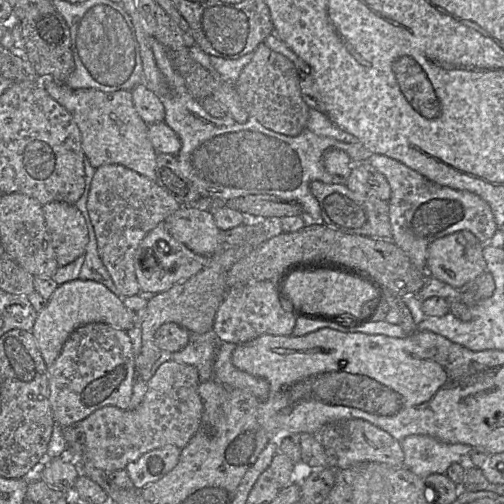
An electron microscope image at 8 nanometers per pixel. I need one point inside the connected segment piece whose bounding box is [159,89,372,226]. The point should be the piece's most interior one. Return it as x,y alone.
224,159

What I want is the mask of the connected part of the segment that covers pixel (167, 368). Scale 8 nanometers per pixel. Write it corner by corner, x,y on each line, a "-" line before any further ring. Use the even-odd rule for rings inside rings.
170,360
161,364
147,381
147,391
141,403
133,409
105,406
95,410
74,424
81,445
81,467
84,461
104,471
125,469
126,465
142,454
165,445
183,448
198,430
203,412
203,401
198,393
200,376
197,367

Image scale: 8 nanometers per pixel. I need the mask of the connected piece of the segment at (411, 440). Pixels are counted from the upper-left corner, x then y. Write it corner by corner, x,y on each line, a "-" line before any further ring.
410,435
401,442
404,451
404,466
426,479
431,474
445,474
448,467
457,462
468,462
473,447
466,444
447,444
427,435

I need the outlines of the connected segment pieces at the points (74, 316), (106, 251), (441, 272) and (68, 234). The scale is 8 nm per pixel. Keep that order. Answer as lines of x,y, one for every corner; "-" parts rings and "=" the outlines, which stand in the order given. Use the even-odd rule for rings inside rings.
77,279
58,286
45,309
37,315
32,329
47,367
59,356
70,334
77,328
91,323
105,323
126,332
135,326
134,315
124,306
122,300
103,284
=
119,164
96,169
90,184
87,211
94,229
99,256
122,296
140,295
135,254
144,237
181,205
156,181
=
468,230
438,238
428,247
428,277
434,277
454,289
461,289
485,271
483,243
=
51,202
43,205
43,214
53,239
59,267
85,255
89,242
88,227
74,204

